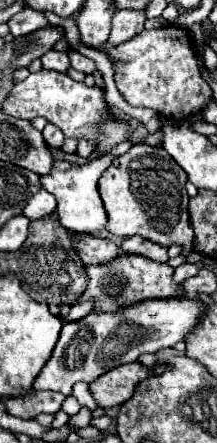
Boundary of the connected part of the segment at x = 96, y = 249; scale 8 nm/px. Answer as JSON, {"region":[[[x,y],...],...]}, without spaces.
{"region":[[[76,234],[74,238],[74,250],[78,250],[80,260],[84,264],[100,264],[112,260],[112,256],[120,254],[120,248],[108,240],[108,238],[98,238],[94,234]]]}

